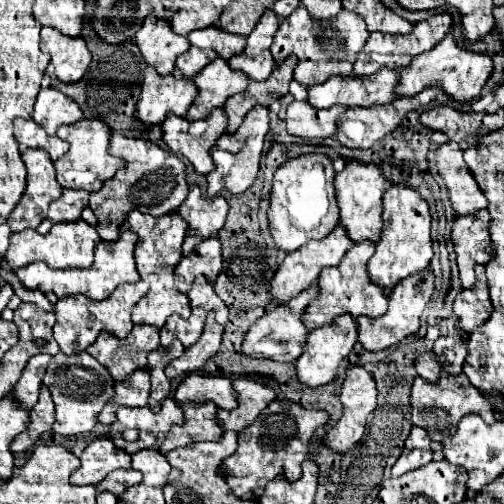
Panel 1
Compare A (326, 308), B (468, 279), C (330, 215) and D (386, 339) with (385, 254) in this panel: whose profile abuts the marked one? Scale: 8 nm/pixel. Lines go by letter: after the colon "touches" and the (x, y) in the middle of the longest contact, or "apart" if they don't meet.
A: touches (368, 273)
B: apart
C: apart
D: touches (406, 277)

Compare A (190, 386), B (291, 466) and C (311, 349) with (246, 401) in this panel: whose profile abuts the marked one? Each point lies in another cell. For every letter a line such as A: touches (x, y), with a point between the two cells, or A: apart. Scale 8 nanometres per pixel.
A: touches (235, 397)
B: touches (258, 415)
C: apart

